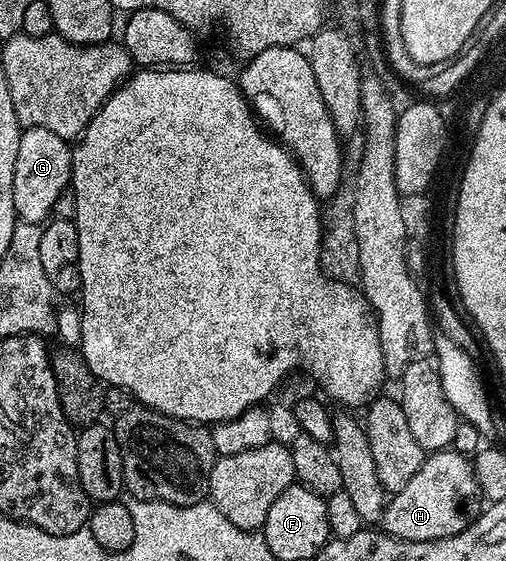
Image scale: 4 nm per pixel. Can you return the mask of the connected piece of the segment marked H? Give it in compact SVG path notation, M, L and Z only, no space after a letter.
M433 451L426 456L419 471L415 471L415 475L407 483L407 487L403 487L403 491L392 494L391 499L386 500L379 525L384 532L399 539L438 541L444 537L459 535L467 526L477 520L482 509L483 494L477 482L477 474L473 472L472 460L461 453Z

